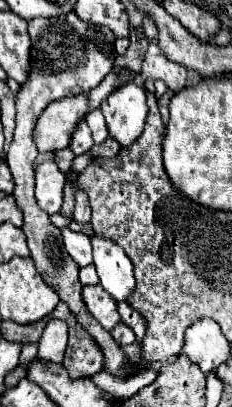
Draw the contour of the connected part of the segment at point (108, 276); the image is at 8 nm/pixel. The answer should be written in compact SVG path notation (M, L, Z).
M100 236L92 238L92 248L94 248L94 266L98 270L102 288L114 300L128 302L136 288L134 266L130 264L130 258L124 254L120 246Z

